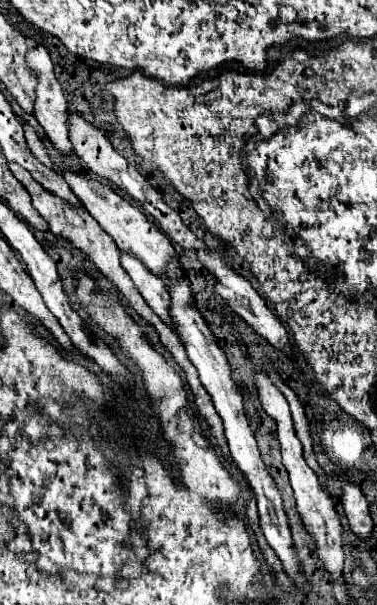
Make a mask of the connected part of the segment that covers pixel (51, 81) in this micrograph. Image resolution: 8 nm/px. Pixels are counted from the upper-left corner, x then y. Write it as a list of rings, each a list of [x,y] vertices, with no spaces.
[[[36,47],[26,55],[28,65],[38,75],[38,87],[36,87],[36,119],[42,125],[46,137],[50,143],[62,153],[72,153],[72,143],[68,137],[70,125],[68,125],[68,101],[64,97],[64,91],[54,77],[52,61],[46,51],[46,47]]]

